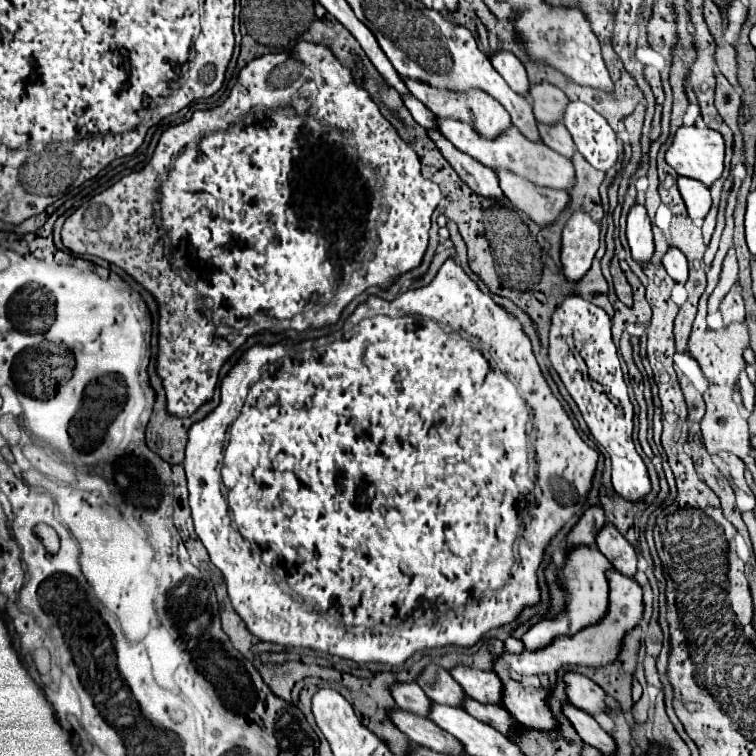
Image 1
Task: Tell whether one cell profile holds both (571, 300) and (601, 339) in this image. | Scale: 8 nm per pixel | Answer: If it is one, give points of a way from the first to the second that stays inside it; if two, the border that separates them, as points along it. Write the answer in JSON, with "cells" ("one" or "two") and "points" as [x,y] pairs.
{"cells":"one","points":[[585,316],[589,330],[600,336]]}

